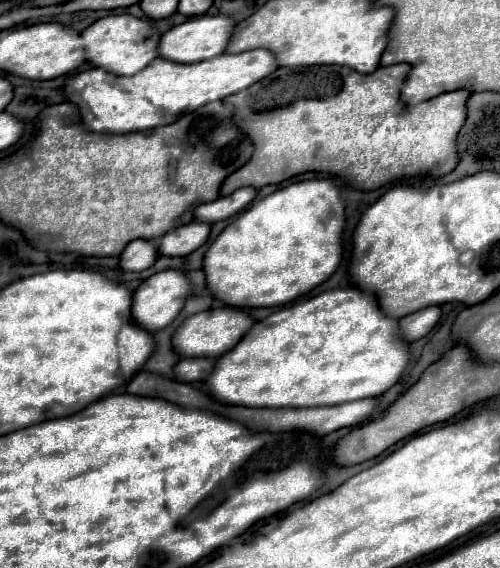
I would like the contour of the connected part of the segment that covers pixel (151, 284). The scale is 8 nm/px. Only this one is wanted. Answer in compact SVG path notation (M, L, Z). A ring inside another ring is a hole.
M164 270L144 280L134 290L132 318L146 332L168 326L190 296L190 282L184 272Z

